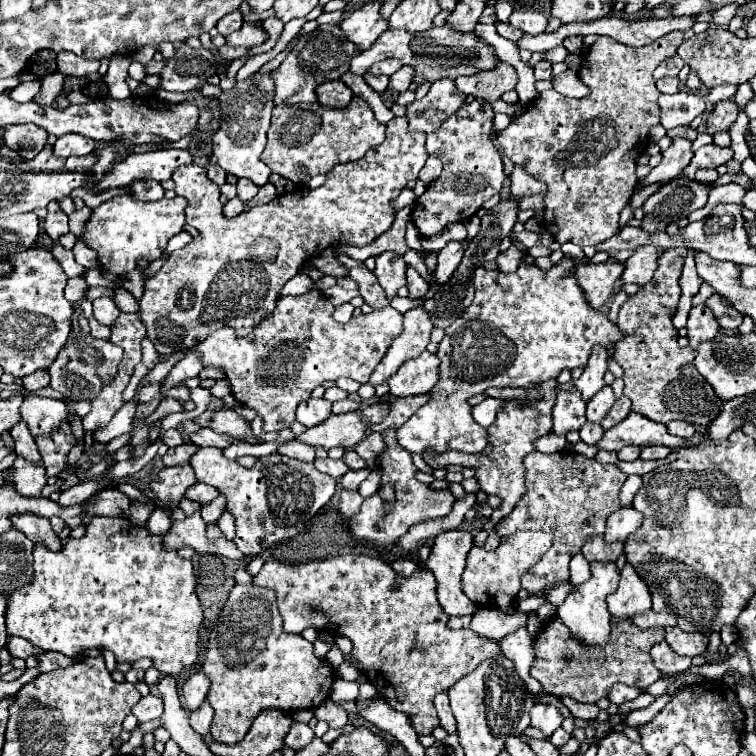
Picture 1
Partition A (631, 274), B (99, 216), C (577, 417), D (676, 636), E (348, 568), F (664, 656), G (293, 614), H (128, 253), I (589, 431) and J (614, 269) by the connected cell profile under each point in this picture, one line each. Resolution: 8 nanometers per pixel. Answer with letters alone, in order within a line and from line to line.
A
B H
C
D
E G
F
I
J

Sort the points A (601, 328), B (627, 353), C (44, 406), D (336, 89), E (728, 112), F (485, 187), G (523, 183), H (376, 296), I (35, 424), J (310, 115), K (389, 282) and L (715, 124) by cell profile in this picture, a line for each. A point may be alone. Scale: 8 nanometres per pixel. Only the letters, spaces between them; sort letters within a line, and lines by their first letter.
A
B
C I
D
E L
F
G
H
J
K

